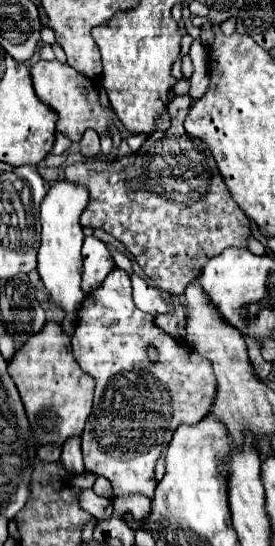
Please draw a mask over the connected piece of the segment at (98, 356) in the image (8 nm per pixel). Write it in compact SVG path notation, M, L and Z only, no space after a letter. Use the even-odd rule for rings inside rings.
M115 268L103 280L103 284L85 296L79 312L77 312L77 328L71 338L73 342L73 356L77 364L95 378L95 400L83 438L83 460L85 470L97 476L105 476L115 490L115 496L125 494L155 494L155 462L161 452L171 442L173 432L179 424L197 424L213 406L217 394L217 380L213 374L211 362L197 354L195 350L187 348L185 342L175 340L167 332L163 332L151 314L141 312L131 298L131 280L129 274ZM147 348L157 348L157 360L151 362L147 356Z

